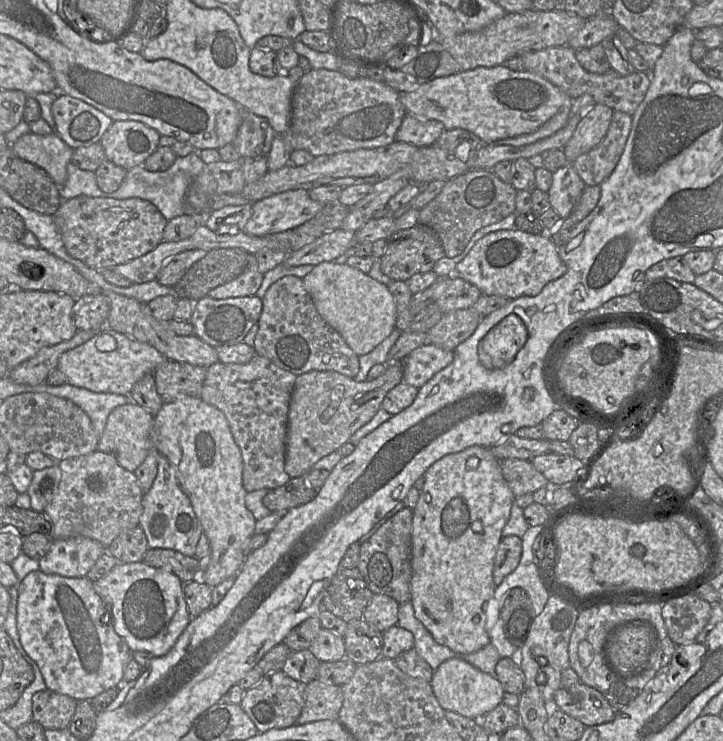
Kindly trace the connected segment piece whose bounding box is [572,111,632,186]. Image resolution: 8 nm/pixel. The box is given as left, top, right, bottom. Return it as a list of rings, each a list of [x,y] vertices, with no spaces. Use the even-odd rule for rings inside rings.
[[[613,111],[612,119],[603,140],[572,163],[574,170],[586,186],[600,185],[615,169],[632,124],[632,115]]]

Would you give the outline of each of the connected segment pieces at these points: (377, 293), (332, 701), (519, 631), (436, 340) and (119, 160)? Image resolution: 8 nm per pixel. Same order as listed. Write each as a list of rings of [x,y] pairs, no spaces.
[[[322,262],[303,278],[320,316],[358,355],[371,352],[396,328],[396,305],[388,287],[346,263]]]
[[[315,679],[304,688],[304,707],[296,724],[337,720],[342,704],[342,686],[326,684]]]
[[[509,589],[499,602],[499,619],[502,621],[506,639],[521,649],[536,618],[532,601],[525,589]]]
[[[473,308],[444,313],[438,323],[428,331],[428,342],[454,351],[474,333],[482,318]]]
[[[134,120],[113,121],[102,135],[101,144],[106,160],[125,170],[142,165],[159,146],[160,134],[142,122]]]

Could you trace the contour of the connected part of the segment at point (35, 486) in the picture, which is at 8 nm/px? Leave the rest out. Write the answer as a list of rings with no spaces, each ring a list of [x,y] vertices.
[[[58,463],[51,467],[33,472],[27,493],[31,499],[31,509],[44,512],[57,492],[61,480],[61,470]]]

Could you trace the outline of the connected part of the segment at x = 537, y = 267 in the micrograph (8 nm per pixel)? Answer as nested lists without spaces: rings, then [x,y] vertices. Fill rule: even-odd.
[[[515,228],[491,232],[478,240],[466,257],[456,265],[454,275],[475,285],[482,295],[516,299],[521,296],[538,295],[548,282],[560,278],[566,270],[558,247],[551,241],[548,233],[532,234]]]

